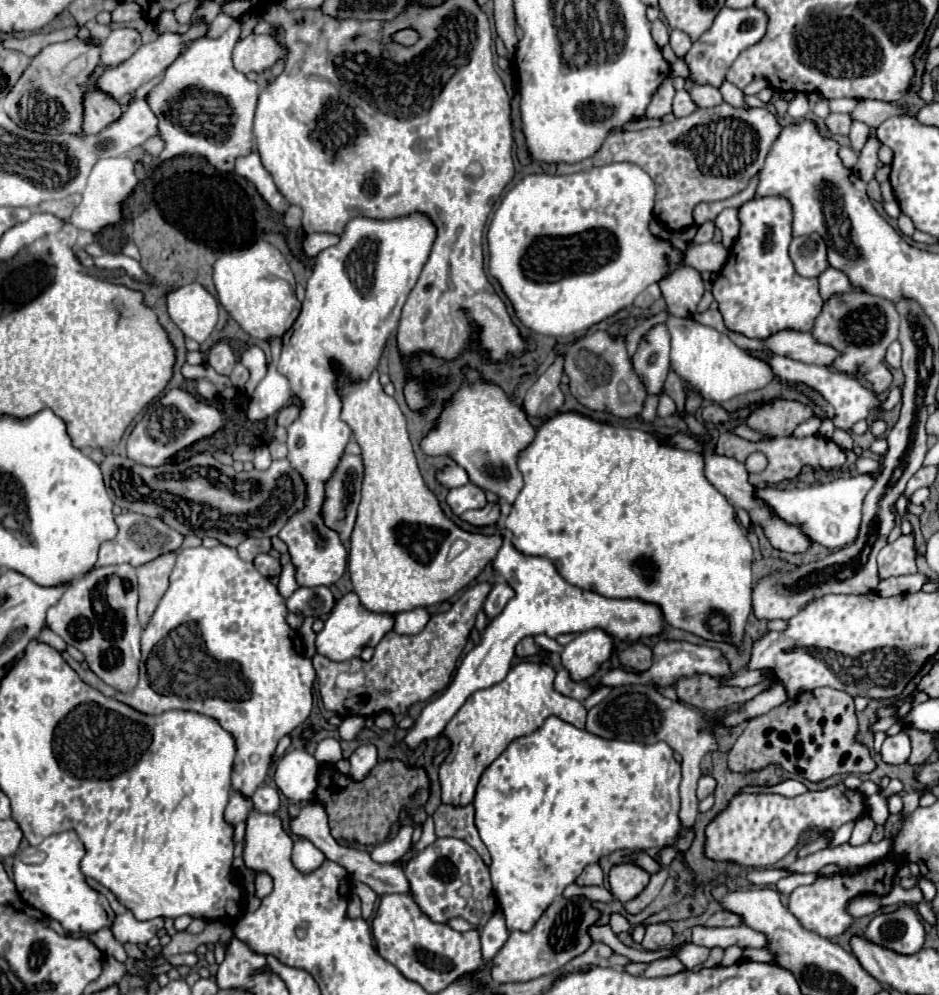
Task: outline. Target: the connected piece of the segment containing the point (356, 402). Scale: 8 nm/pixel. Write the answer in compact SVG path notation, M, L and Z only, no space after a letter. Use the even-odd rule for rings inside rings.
M378 372L366 382L342 384L340 394L344 402L342 420L352 428L364 460L362 500L348 553L354 592L360 596L364 608L390 614L418 606L426 608L456 596L494 560L502 546L502 534L488 536L462 530L444 514L438 498L424 484L418 470L406 418L398 402L384 394ZM454 538L466 540L470 546L448 562L446 554Z

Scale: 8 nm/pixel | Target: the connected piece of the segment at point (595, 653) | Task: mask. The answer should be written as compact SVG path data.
M588 630L578 634L562 650L562 664L570 672L572 680L584 682L598 672L602 662L612 654L614 638L604 630Z

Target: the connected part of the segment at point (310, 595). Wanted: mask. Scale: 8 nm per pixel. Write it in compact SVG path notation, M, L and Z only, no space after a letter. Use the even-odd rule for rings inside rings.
M318 586L318 588L298 588L288 600L286 606L290 612L302 614L302 616L314 616L314 618L324 618L332 606L334 606L334 596L330 588Z

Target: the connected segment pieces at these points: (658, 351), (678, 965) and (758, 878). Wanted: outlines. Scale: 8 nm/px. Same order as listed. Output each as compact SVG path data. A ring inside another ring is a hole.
M656 324L650 328L650 336L646 336L646 344L638 344L632 364L648 394L662 392L666 374L670 370L670 332L666 332L664 324Z
M662 958L662 960L656 960L654 964L648 966L648 978L670 976L670 974L676 974L680 970L684 970L684 966L678 958Z
M784 868L752 870L752 872L748 874L748 880L750 880L752 884L756 884L756 886L772 886L772 884L776 884L780 878L786 878L786 876L790 876L790 874L794 874L794 872L784 870Z

